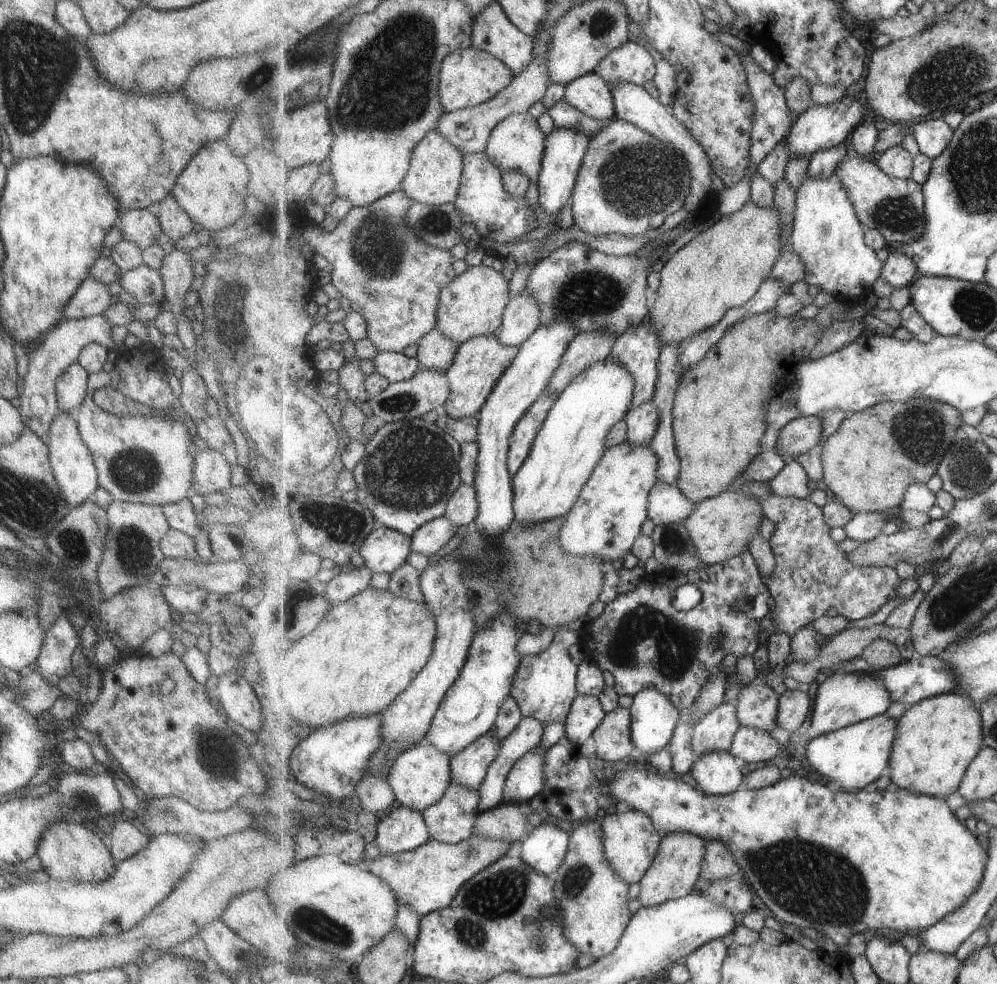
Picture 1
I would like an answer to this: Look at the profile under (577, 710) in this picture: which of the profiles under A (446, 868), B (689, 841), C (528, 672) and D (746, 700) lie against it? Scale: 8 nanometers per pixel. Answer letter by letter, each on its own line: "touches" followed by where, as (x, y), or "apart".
A: apart
B: apart
C: touches (570, 707)
D: apart

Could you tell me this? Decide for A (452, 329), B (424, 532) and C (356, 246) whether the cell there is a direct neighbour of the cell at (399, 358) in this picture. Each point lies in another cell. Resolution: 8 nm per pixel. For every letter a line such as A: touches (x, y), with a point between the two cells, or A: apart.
A: apart
B: apart
C: touches (390, 351)

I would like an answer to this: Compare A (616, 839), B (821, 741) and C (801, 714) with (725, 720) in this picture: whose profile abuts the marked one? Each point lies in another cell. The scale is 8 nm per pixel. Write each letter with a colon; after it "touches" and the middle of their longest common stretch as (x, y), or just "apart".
A: apart
B: apart
C: apart

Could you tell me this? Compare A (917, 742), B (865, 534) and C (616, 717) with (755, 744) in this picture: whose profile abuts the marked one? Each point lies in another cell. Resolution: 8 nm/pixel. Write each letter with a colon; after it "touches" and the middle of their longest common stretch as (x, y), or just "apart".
A: apart
B: apart
C: apart

